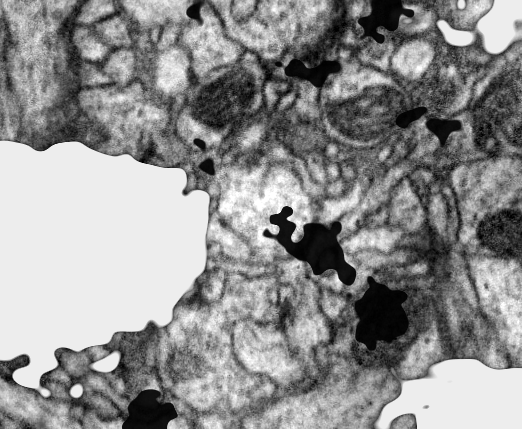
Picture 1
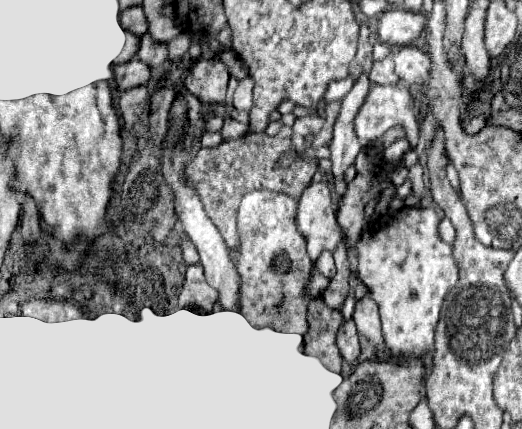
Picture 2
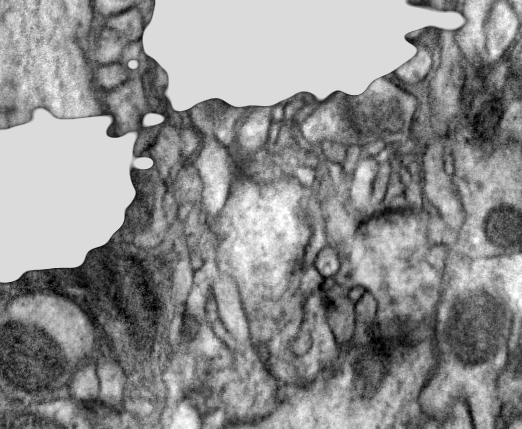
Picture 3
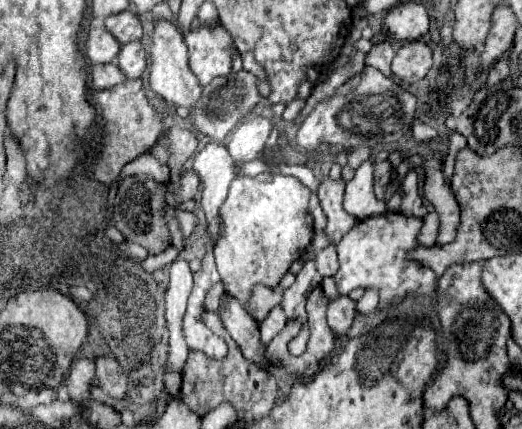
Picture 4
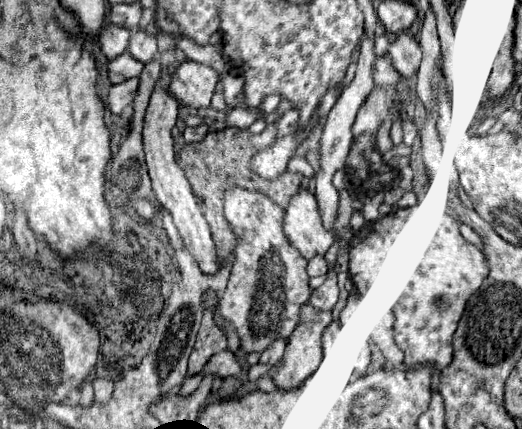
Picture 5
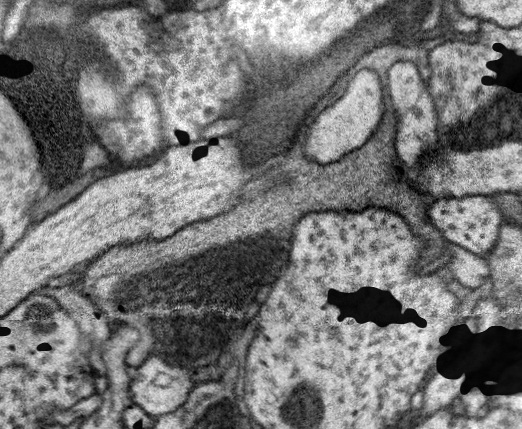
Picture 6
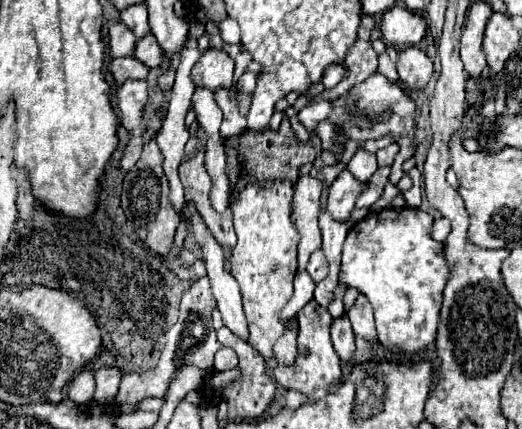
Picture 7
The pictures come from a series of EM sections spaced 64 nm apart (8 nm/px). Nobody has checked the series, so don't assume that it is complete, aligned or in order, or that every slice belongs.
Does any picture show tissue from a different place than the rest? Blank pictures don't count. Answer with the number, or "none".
6

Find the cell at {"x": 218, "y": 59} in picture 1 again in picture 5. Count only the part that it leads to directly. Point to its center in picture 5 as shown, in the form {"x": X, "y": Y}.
{"x": 193, "y": 84}

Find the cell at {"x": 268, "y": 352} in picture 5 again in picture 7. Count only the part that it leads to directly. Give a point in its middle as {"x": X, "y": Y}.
{"x": 286, "y": 351}

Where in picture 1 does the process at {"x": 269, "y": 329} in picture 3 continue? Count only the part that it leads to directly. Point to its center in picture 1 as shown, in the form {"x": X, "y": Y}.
{"x": 263, "y": 199}

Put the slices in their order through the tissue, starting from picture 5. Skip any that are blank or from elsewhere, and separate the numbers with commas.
5, 2, 7, 3, 4, 1

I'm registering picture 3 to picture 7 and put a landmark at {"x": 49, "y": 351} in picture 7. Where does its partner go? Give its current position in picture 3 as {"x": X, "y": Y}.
{"x": 53, "y": 351}

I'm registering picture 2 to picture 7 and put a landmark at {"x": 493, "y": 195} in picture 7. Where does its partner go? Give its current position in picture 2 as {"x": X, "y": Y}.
{"x": 491, "y": 189}

